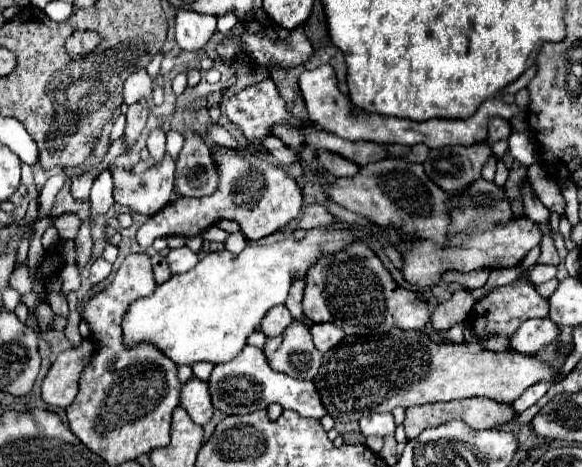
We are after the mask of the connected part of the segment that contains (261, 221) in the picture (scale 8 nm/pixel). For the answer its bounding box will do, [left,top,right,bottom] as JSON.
[136,146,302,248]

